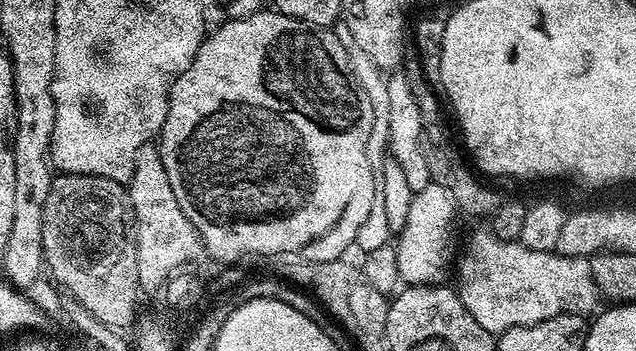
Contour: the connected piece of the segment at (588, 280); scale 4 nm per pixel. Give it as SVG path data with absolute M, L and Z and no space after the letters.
M490 229L479 231L467 243L467 252L458 260L459 283L457 290L465 309L473 313L473 321L481 329L492 333L502 333L514 327L528 327L546 319L568 313L594 312L600 306L601 292L591 272L591 264L586 258L570 259L556 255L554 251L529 249L525 244L509 239L499 239Z

